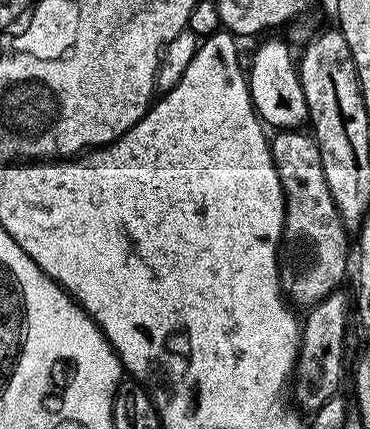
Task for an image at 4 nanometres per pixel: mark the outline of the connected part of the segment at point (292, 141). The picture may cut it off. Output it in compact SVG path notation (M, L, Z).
M301 129L274 132L269 142L269 150L275 159L275 171L279 171L279 183L283 187L285 196L285 226L281 232L279 246L281 288L294 306L308 307L334 293L342 284L345 268L348 265L350 268L351 265L351 237L335 207L335 199L331 199L331 191L327 191L327 178L323 175L323 159L319 155L319 147L312 132Z

